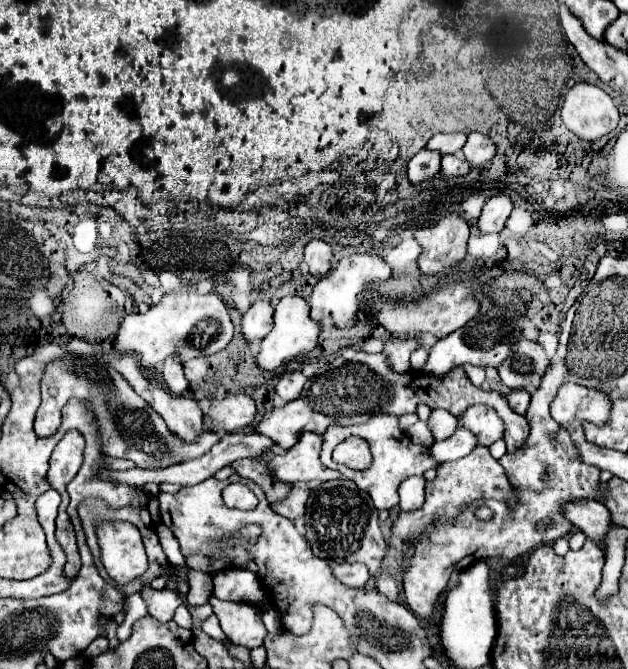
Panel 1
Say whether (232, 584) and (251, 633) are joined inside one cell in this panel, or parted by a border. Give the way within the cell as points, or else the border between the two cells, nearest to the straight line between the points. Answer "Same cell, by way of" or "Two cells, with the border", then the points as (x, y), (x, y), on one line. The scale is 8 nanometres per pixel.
Two cells, with the border (213, 595), (220, 600), (236, 601), (237, 603), (252, 603), (262, 606)

